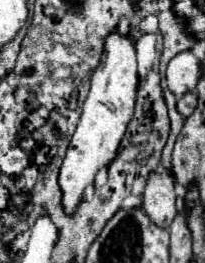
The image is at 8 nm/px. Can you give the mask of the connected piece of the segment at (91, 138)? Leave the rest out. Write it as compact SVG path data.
M111 31L105 39L101 63L91 75L91 91L83 103L81 119L77 123L73 139L67 147L65 161L61 165L59 185L63 191L65 213L75 211L75 207L83 199L85 187L93 183L97 171L115 159L117 147L125 135L127 123L133 117L137 85L139 85L139 73L137 73L137 59L135 59L135 43L131 41L129 35Z

